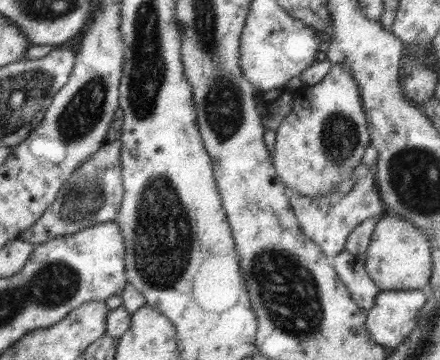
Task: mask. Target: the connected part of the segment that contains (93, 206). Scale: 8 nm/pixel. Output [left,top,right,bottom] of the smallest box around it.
[18,120,124,244]

